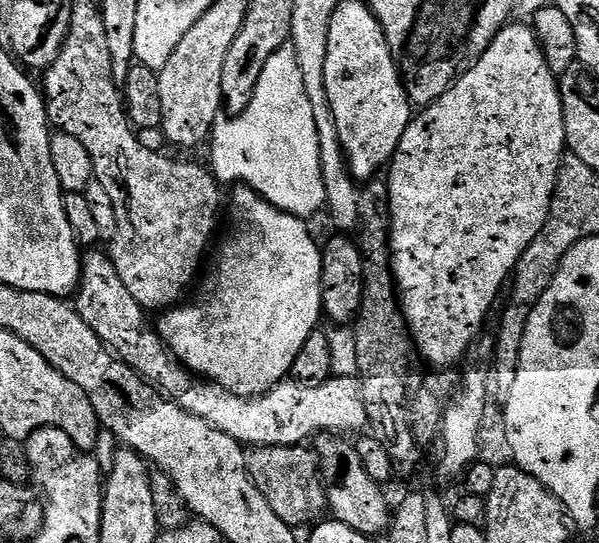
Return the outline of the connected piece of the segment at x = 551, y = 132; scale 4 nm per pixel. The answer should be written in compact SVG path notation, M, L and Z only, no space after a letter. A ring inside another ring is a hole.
M516 22L508 23L497 34L497 38L493 38L493 42L489 46L489 50L485 50L485 54L480 60L471 67L471 69L460 76L451 88L445 94L441 94L441 98L437 98L437 102L426 105L422 109L423 112L412 119L411 124L405 130L405 134L401 138L401 142L397 146L395 156L392 158L389 165L389 173L386 177L387 193L389 194L389 202L387 203L391 207L391 261L392 268L395 271L395 286L399 289L399 303L403 306L403 317L407 319L407 329L411 332L411 339L414 347L432 364L435 368L451 368L454 364L459 364L467 356L467 351L475 344L475 339L483 332L483 323L487 320L487 315L491 312L491 307L495 304L495 299L499 296L499 291L504 291L505 285L510 281L515 267L519 265L519 259L525 254L525 250L529 250L531 243L537 238L537 234L541 234L541 230L545 226L547 221L547 215L551 209L551 199L555 193L555 183L559 177L559 168L563 165L563 158L565 155L565 149L567 148L567 131L563 128L563 99L559 93L559 82L556 73L552 72L549 62L545 58L543 48L539 45L539 38L535 34L534 27L528 26L527 28L523 24L515 24Z

